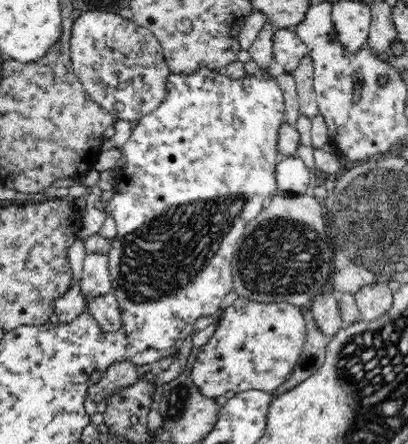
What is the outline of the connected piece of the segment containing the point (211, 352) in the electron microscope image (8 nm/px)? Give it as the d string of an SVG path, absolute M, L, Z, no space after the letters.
M239 296L228 306L218 320L218 327L206 344L200 347L195 364L191 367L191 380L201 394L209 398L223 396L225 392L243 392L243 390L262 390L271 393L277 390L291 376L306 342L306 320L300 307L291 303L255 302Z

